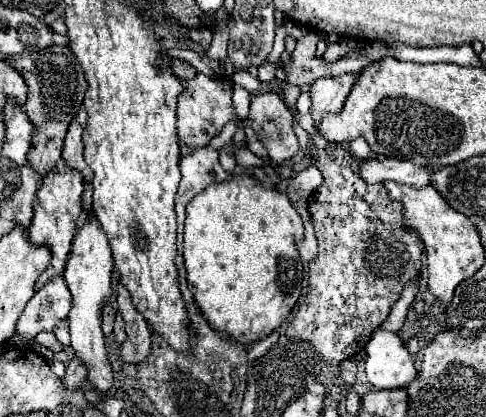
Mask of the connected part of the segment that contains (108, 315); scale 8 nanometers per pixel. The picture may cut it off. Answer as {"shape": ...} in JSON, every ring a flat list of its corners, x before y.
{"shape":[[107,304,103,308,103,334,109,336,113,332,113,320,115,320,115,308,111,304]]}

